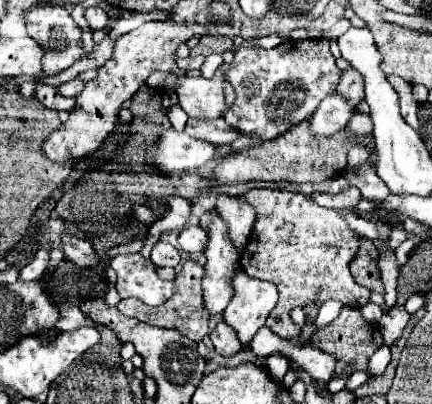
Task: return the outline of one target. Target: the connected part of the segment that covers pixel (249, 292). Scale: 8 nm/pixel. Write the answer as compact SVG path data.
M240 271L234 277L234 295L224 309L224 321L238 333L242 343L248 343L266 323L276 301L278 291L274 283L254 279Z

